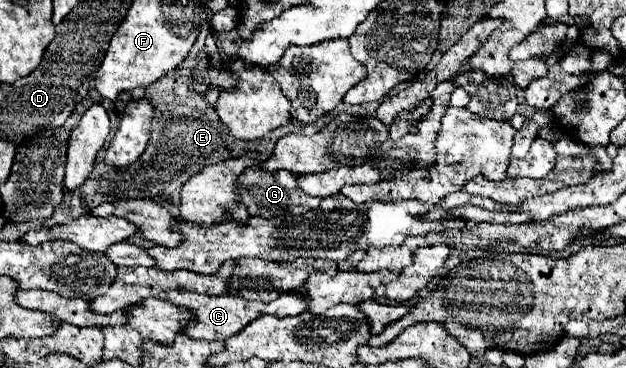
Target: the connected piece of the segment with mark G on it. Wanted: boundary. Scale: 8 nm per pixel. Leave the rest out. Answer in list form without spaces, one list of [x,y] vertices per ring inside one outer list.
[[[253,170],[249,176],[245,174],[239,182],[239,196],[251,216],[263,216],[263,218],[297,216],[297,214],[315,210],[321,204],[321,198],[311,198],[311,196],[303,194],[303,190],[299,190],[299,186],[297,186],[297,176],[291,172],[285,172],[285,170],[279,170],[275,174],[269,174],[263,170]]]

